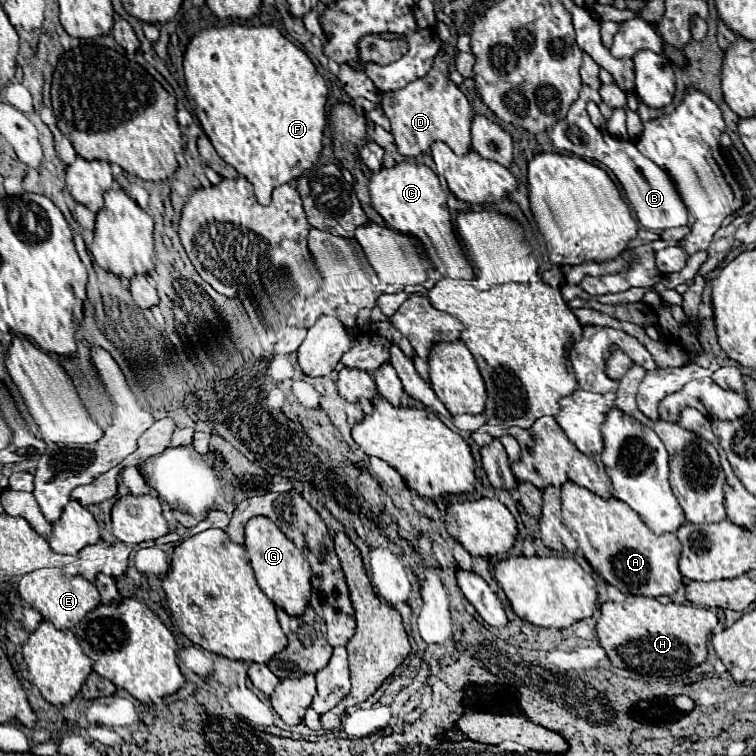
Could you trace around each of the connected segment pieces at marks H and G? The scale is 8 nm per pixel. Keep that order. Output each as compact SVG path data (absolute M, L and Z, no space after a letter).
M629 595L623 603L607 601L601 605L597 637L617 669L625 669L635 675L675 677L707 659L711 625L717 625L717 615L711 609L675 603L663 605L651 597Z
M251 517L245 525L245 549L263 593L273 601L275 607L291 613L293 617L301 617L311 597L311 569L293 541L289 541L271 519Z

